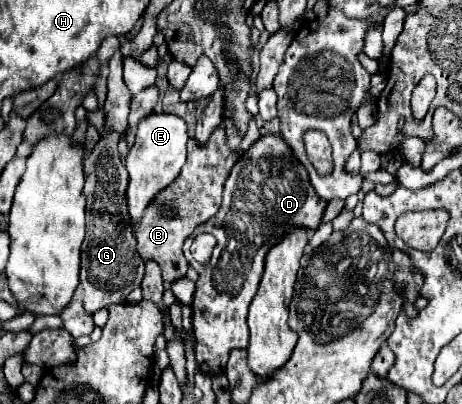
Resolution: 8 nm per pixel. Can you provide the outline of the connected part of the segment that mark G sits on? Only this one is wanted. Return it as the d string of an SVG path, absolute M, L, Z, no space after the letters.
M116 52L108 62L108 98L104 104L106 132L84 160L86 238L82 244L80 286L84 288L84 308L88 314L94 314L100 308L108 308L114 302L126 302L128 294L138 288L144 278L144 260L136 250L136 238L132 234L132 222L128 218L128 172L116 150L118 140L122 140L122 132L128 128L128 106L132 98L130 90L122 80L122 60L124 56Z

